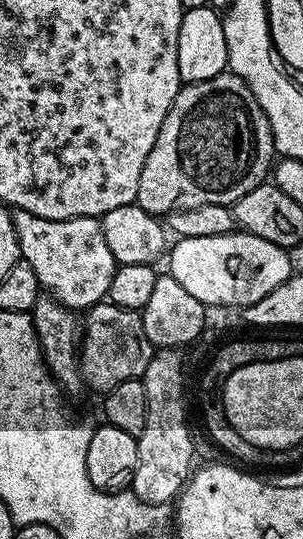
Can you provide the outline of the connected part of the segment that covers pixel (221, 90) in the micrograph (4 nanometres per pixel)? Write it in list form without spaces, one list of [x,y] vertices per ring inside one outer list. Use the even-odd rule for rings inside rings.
[[[225,73],[210,77],[210,81],[185,83],[174,97],[174,105],[170,105],[162,129],[158,129],[158,141],[154,141],[150,157],[146,157],[146,165],[142,165],[136,203],[157,217],[167,217],[171,211],[185,211],[198,205],[231,205],[269,178],[268,166],[272,159],[274,148],[268,118],[242,77]]]

